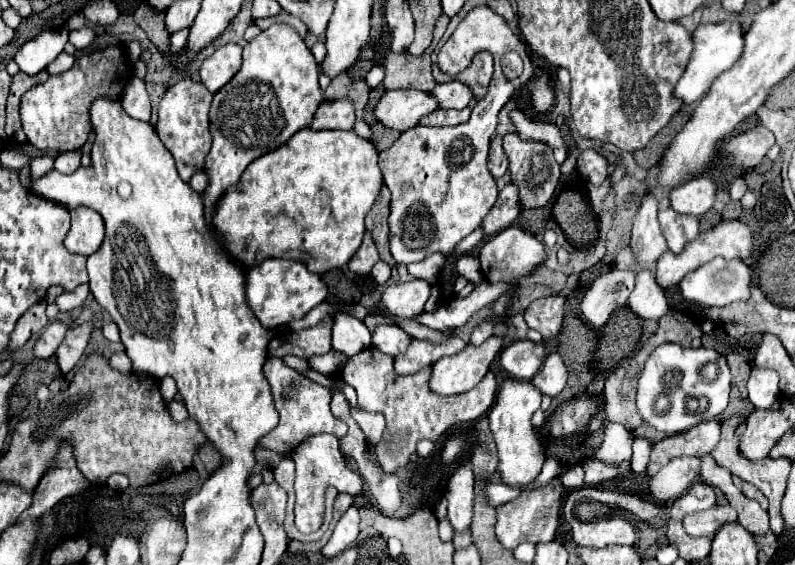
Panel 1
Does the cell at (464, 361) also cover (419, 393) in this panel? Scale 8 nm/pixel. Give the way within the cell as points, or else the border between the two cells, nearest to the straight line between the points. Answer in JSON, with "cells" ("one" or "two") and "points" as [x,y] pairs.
{"cells":"two","points":[[432,367],[428,387],[431,389],[431,392],[441,396],[463,394],[463,392],[472,390],[481,382],[485,374],[490,371]]}

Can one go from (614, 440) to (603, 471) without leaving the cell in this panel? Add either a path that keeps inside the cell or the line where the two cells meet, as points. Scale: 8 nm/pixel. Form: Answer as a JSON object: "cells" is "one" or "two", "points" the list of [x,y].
{"cells":"two","points":[[585,460],[598,459],[608,463],[621,463],[630,460]]}

